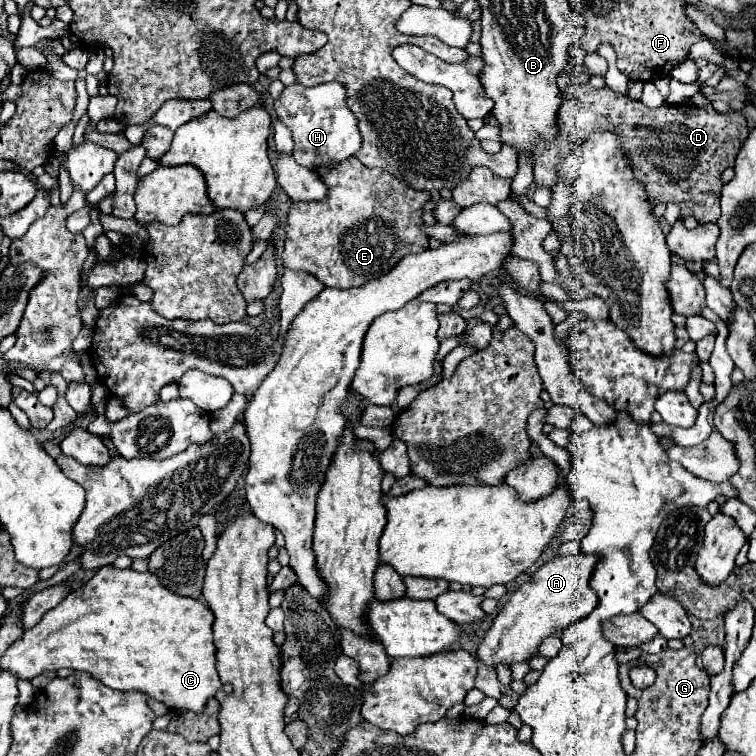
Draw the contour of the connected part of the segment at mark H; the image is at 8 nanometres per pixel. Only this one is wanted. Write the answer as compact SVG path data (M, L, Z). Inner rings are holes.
M338 82L320 84L314 88L292 84L274 102L274 110L294 138L294 160L304 168L334 168L340 162L356 156L362 146L358 118L348 106L346 88Z

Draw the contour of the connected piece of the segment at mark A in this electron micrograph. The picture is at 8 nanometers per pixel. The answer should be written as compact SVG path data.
M578 552L566 558L556 556L556 560L540 566L534 576L510 596L494 618L494 624L478 646L478 660L492 668L498 664L512 666L516 662L528 662L536 656L544 638L564 632L568 626L588 616L588 612L596 608L596 594L588 588L588 576L592 574L594 562L596 556L584 556L584 552Z

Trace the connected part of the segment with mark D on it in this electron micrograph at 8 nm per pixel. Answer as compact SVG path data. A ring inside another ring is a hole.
M572 84L562 90L558 124L560 138L546 148L540 148L534 156L536 186L552 188L558 182L556 168L558 162L562 162L562 156L568 154L570 144L578 144L586 136L606 130L620 136L620 148L624 148L624 156L632 162L634 178L646 186L648 202L652 206L674 202L680 206L682 220L694 216L700 224L716 222L720 218L720 174L734 166L734 158L750 132L746 118L738 112L720 114L712 106L698 108L692 104L650 110L610 88L608 92L592 92L590 84Z

